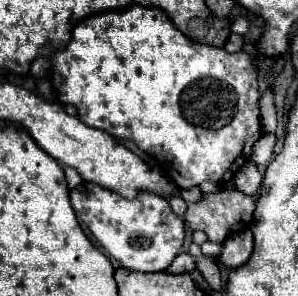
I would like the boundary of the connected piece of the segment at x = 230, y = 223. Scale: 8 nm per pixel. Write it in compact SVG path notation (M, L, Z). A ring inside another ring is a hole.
M219 190L213 194L203 194L203 198L199 202L187 202L187 210L185 210L183 220L191 230L203 230L211 242L221 244L225 240L225 236L229 236L231 232L239 232L239 230L249 228L251 218L253 218L253 210L255 210L253 196L247 196L239 190Z

